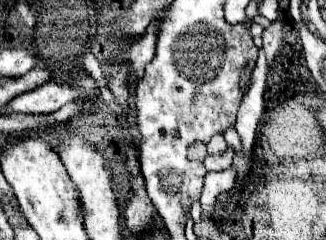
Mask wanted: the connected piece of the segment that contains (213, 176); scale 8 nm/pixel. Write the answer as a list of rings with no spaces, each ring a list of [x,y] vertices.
[[[226,169],[226,171],[210,171],[204,179],[204,187],[202,197],[200,197],[200,205],[202,205],[202,217],[208,217],[214,209],[216,197],[222,191],[228,191],[234,185],[234,169]]]

